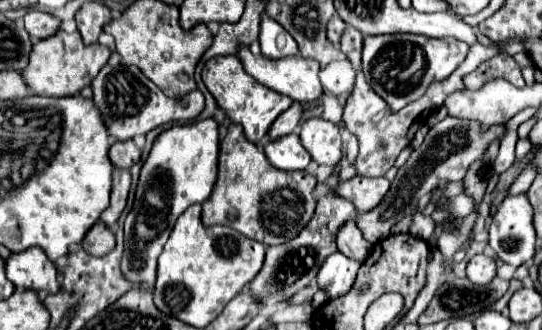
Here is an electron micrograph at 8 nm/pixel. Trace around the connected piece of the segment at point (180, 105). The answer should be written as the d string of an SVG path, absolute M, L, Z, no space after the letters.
M108 66L100 70L100 74L92 80L94 104L102 114L102 122L108 128L108 134L114 140L130 140L138 134L148 134L150 130L166 124L166 122L190 122L204 108L204 96L200 90L192 90L182 98L168 98L162 90L146 80L142 72L134 66Z

